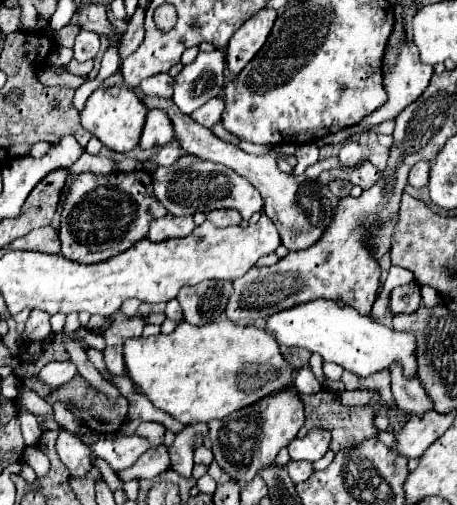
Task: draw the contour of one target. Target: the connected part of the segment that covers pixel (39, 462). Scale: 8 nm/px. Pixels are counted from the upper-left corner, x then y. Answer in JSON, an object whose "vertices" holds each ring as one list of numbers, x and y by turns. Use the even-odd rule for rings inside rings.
{"vertices":[[37,445,26,446,23,453,23,458,25,461,26,455,28,455,27,463,33,468,37,477,42,477,48,473,48,470,50,469,49,460]]}

